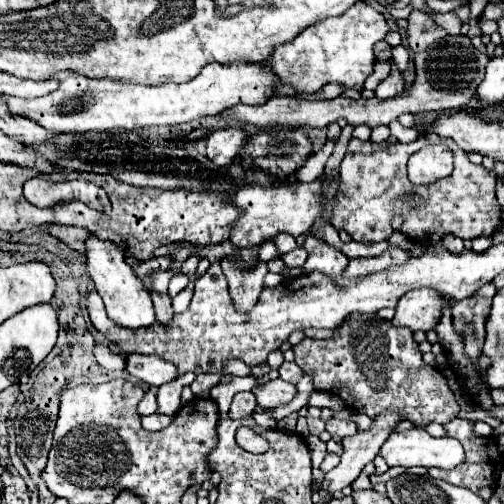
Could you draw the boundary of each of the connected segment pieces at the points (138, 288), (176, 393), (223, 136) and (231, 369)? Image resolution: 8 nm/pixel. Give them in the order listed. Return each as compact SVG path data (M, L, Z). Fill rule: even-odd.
M90 236L86 240L86 250L88 250L86 252L88 272L94 280L94 286L96 286L98 294L102 296L102 300L106 304L106 312L108 312L110 320L114 320L118 326L124 326L124 328L130 328L130 330L152 326L156 322L156 316L154 316L154 306L152 306L150 292L134 276L132 266L128 266L126 260L124 260L124 254L112 242L100 240L96 236Z
M188 372L188 374L182 374L180 378L176 378L176 382L160 386L158 388L158 412L174 416L178 412L178 408L182 406L182 402L180 402L182 388L188 386L192 380L194 380L194 374Z
M242 128L216 130L206 138L206 142L208 142L208 158L216 166L226 166L236 158L236 154L240 152L244 140L246 140L246 134L242 132Z
M232 360L224 366L224 374L234 374L234 376L248 376L250 374L250 368L240 362L240 360Z

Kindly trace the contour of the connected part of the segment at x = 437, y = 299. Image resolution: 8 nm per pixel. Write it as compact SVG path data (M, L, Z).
M412 290L404 294L396 306L396 316L392 318L394 326L406 326L410 330L432 330L442 314L442 308L452 304L452 298L436 294L434 290Z

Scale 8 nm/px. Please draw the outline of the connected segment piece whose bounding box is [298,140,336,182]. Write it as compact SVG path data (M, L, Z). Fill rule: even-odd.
M328 140L324 146L322 146L322 150L320 152L316 152L316 154L312 154L310 158L308 158L308 162L298 170L298 180L300 182L314 182L314 180L318 180L320 176L322 176L322 172L324 172L324 166L326 166L326 160L330 158L330 154L332 154L332 150L334 150L334 140Z

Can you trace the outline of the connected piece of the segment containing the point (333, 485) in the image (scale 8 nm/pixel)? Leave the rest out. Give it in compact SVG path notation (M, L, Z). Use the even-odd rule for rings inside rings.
M384 412L374 420L370 430L344 438L344 452L340 456L340 464L332 468L328 474L324 474L324 490L330 496L334 496L334 492L340 492L342 488L350 486L358 478L362 468L376 458L380 446L392 434L398 422L400 418L396 412Z

